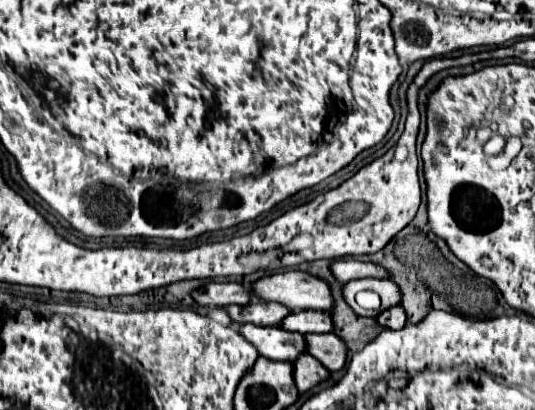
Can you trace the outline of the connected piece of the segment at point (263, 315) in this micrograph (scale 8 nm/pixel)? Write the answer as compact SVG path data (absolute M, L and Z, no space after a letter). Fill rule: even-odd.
M253 301L247 307L227 307L229 317L235 321L235 325L243 323L253 323L253 325L279 325L291 309L281 305L281 303L271 303L271 301Z

